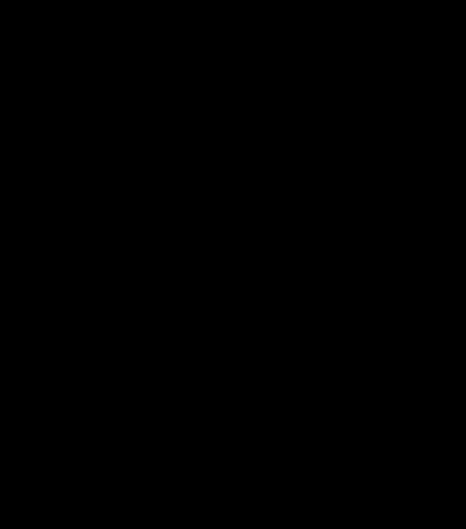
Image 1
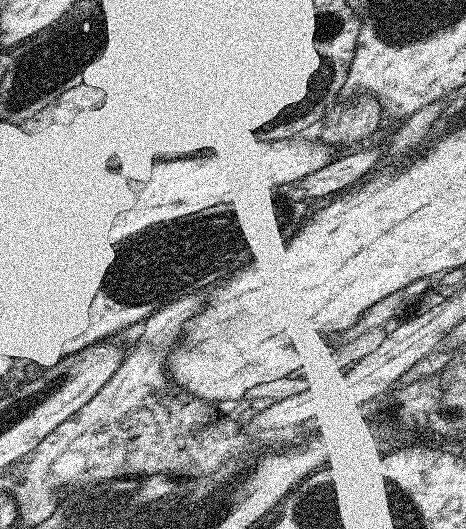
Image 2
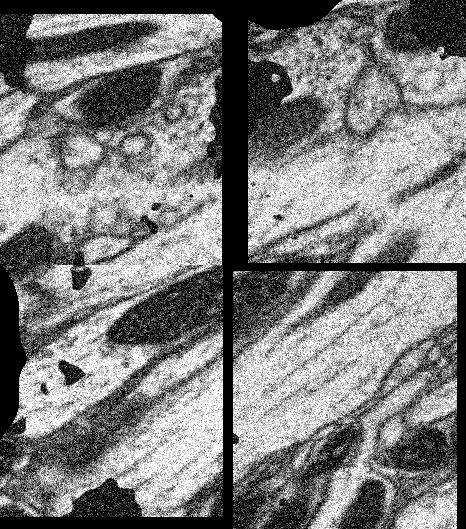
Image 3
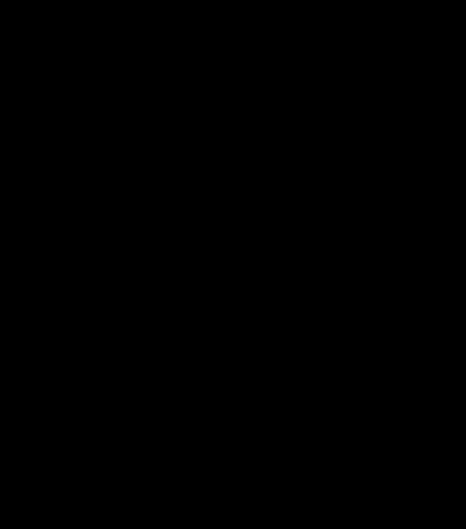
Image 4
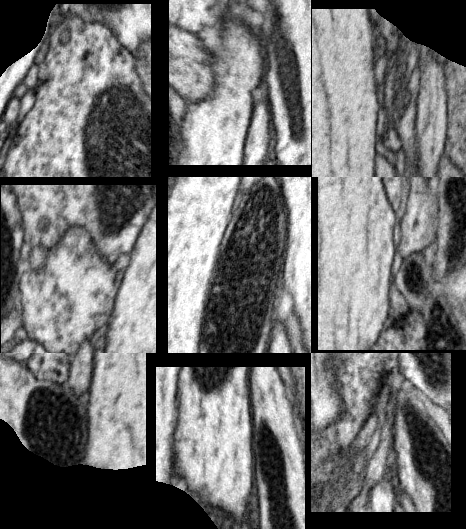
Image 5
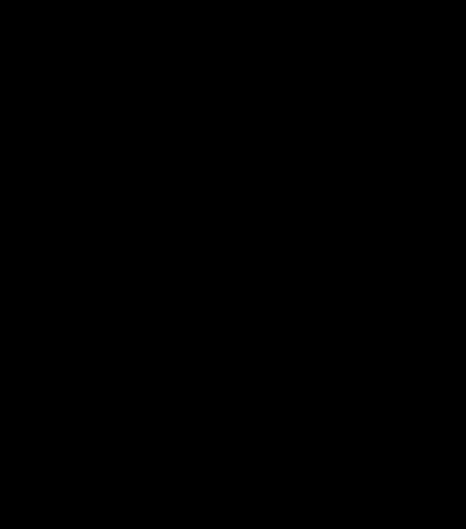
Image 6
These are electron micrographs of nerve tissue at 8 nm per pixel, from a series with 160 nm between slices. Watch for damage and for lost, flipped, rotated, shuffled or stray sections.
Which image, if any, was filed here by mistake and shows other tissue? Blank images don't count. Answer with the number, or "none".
none

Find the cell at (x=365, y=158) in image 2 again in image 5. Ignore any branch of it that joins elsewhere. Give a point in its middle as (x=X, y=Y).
(x=256, y=149)

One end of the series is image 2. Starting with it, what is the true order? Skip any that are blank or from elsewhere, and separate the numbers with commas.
2, 5, 3

